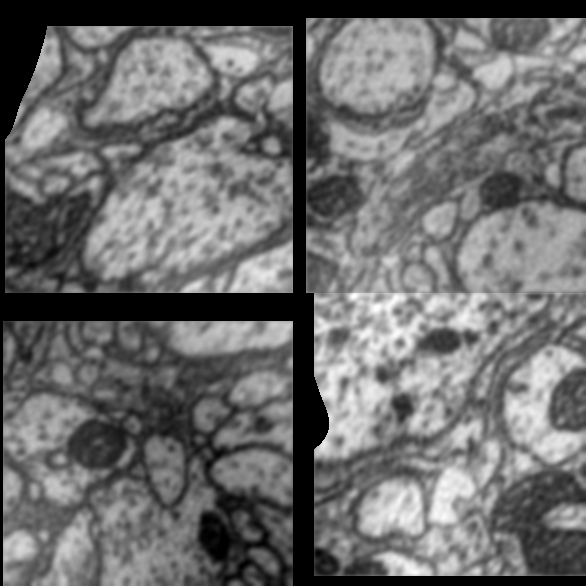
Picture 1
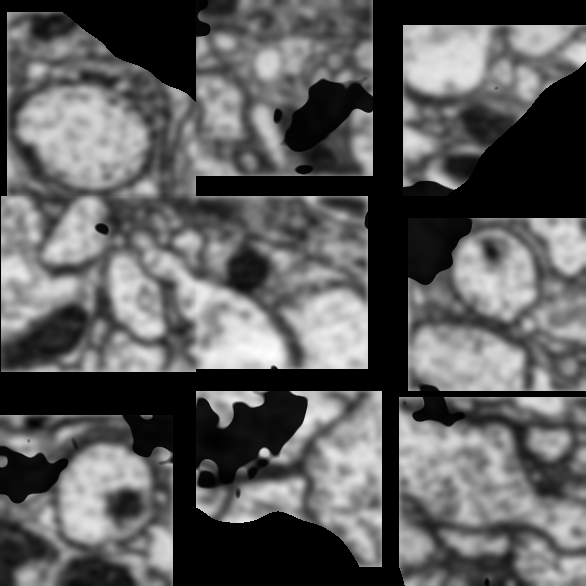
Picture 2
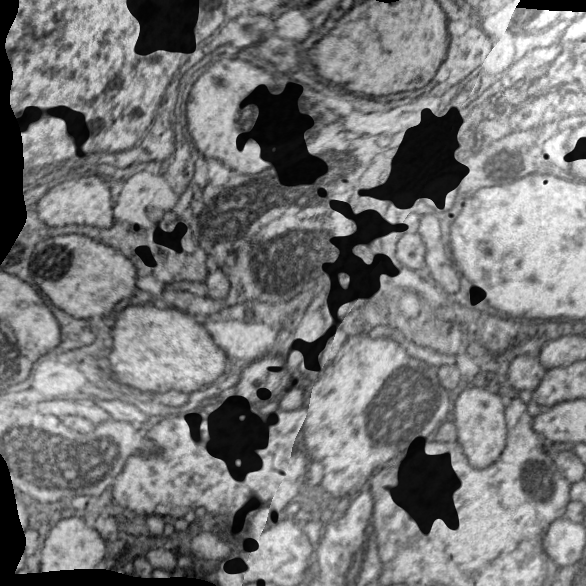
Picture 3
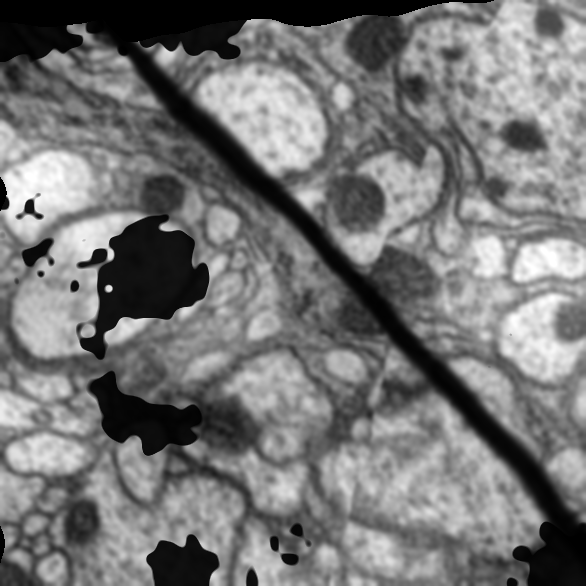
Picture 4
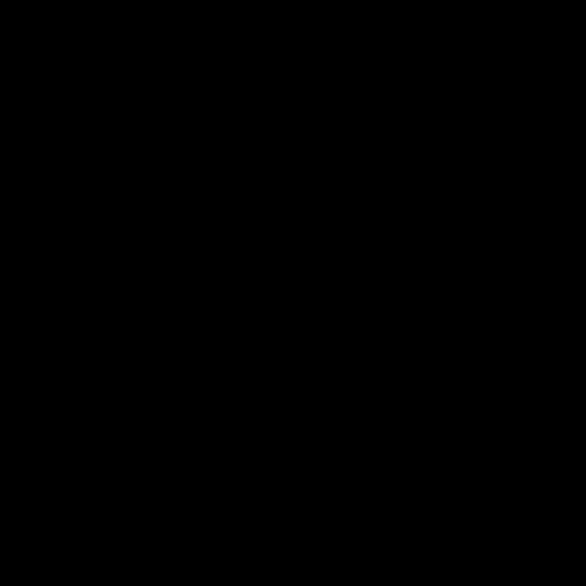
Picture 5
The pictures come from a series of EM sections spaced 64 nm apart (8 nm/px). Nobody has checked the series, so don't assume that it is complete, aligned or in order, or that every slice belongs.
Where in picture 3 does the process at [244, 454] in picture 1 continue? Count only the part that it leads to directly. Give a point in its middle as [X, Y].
[585, 421]

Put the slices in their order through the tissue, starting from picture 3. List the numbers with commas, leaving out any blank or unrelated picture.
3, 1, 4, 2

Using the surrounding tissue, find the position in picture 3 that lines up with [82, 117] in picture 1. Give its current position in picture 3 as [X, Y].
[87, 374]

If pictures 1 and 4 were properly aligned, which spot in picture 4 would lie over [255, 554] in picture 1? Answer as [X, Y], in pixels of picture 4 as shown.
[41, 521]

